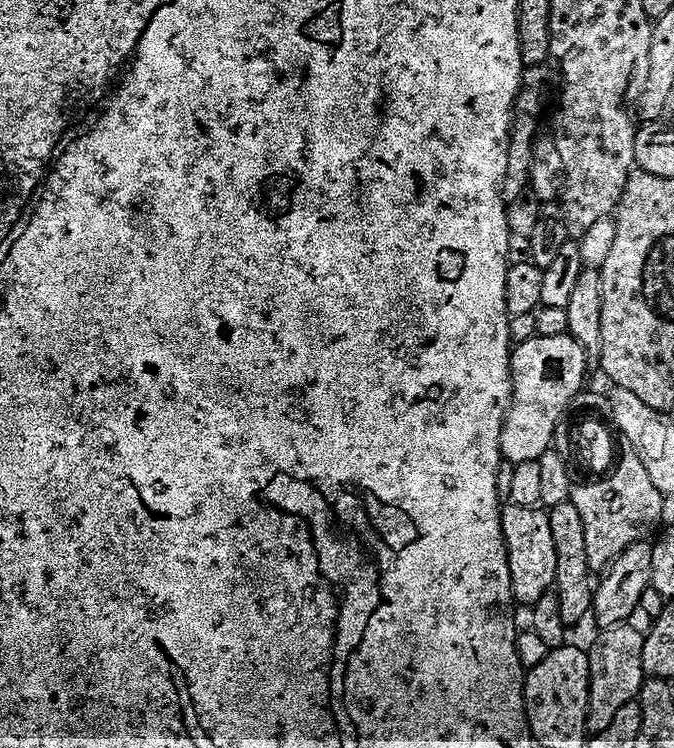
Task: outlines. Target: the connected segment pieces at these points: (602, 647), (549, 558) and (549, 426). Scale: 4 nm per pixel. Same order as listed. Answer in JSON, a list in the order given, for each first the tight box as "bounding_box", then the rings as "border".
[{"bounding_box":[586,622,645,732],"border":[[[632,622],[612,624],[608,628],[597,631],[596,641],[588,654],[588,709],[586,710],[586,726],[588,732],[601,732],[610,726],[618,709],[626,706],[626,702],[637,699],[640,687],[644,685],[645,675],[642,670],[642,642],[644,632],[636,629]]]},{"bounding_box":[500,502,556,606],"border":[[[508,502],[500,509],[500,537],[506,546],[506,558],[510,566],[510,586],[512,598],[517,605],[531,606],[542,598],[555,585],[556,563],[554,562],[554,538],[550,538],[550,522],[548,513],[540,506],[518,506]]]},{"bounding_box":[500,334,584,465],"border":[[[567,334],[531,336],[511,349],[512,403],[500,431],[500,455],[509,465],[536,460],[550,447],[560,415],[569,411],[573,396],[583,389],[584,360],[582,346]]]}]

